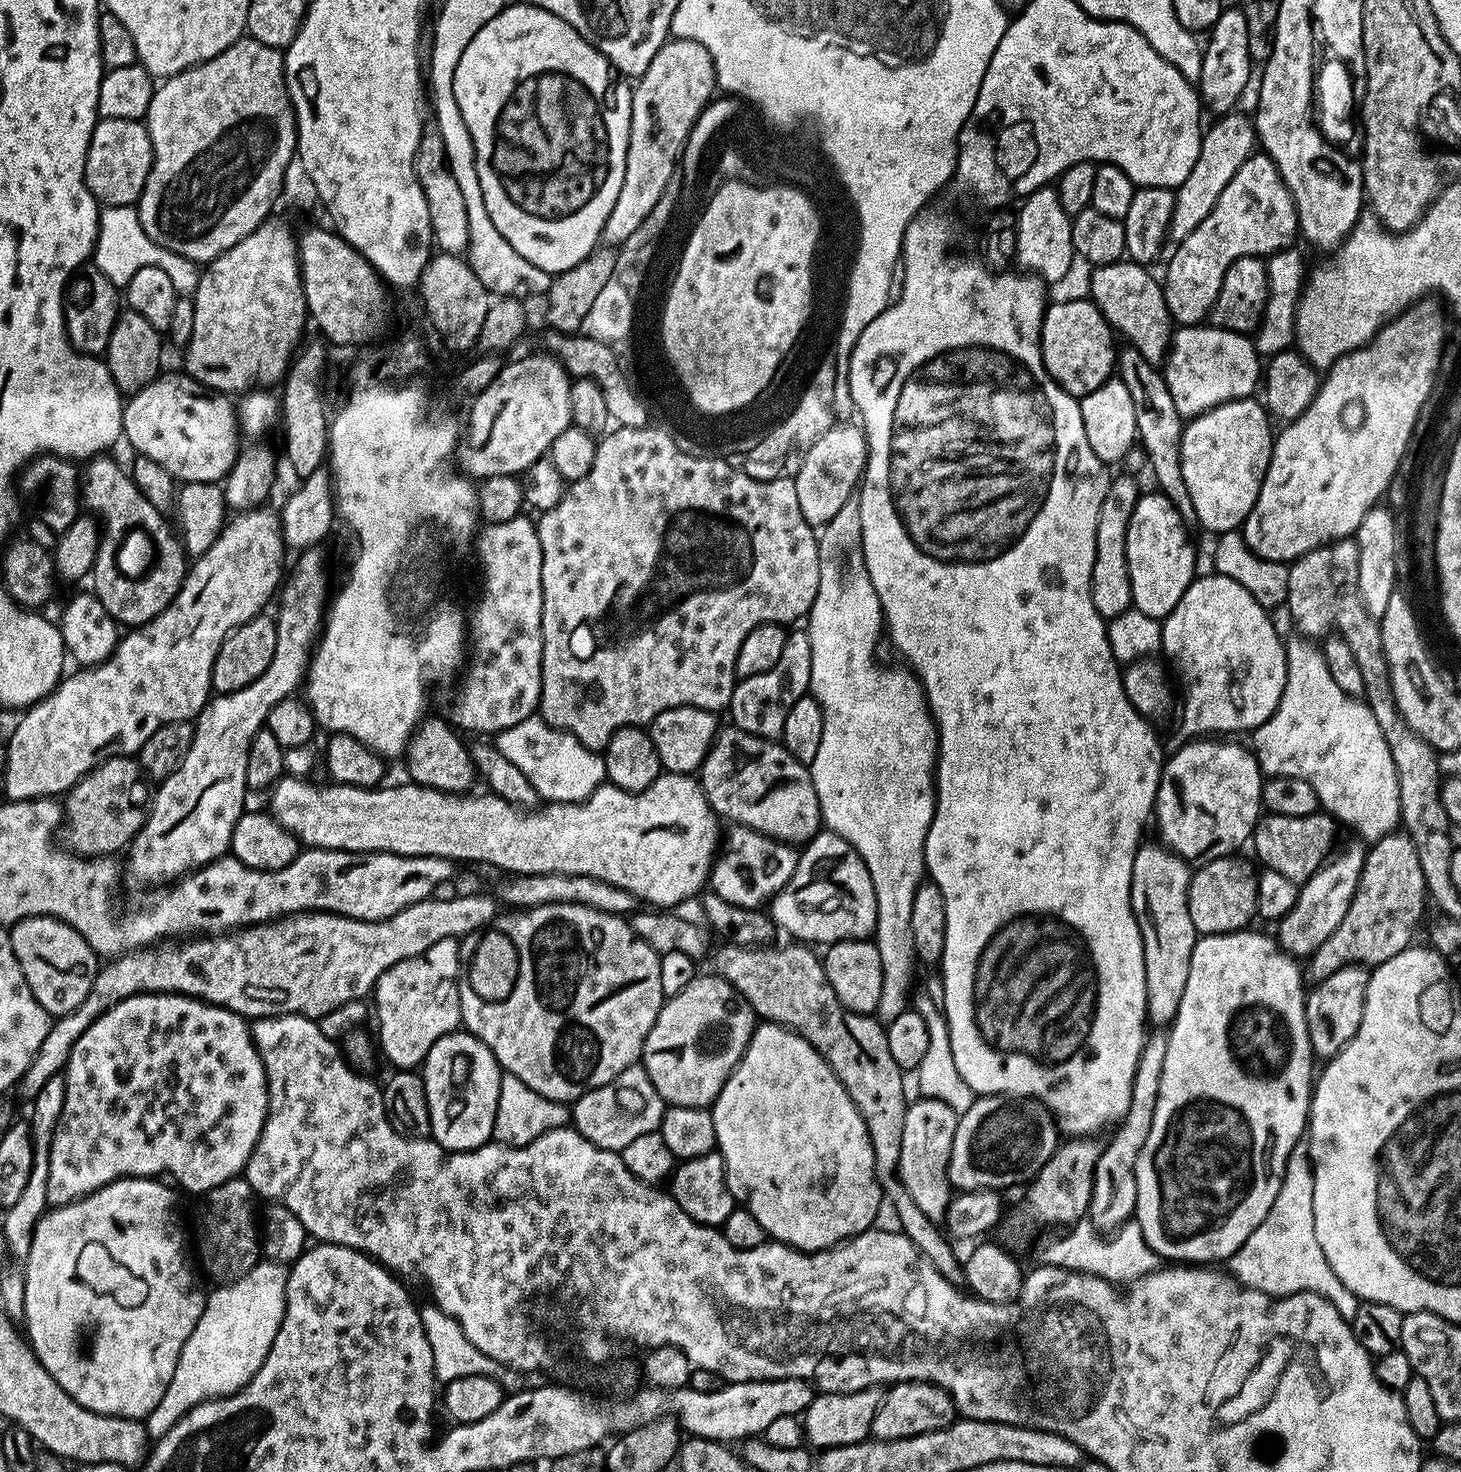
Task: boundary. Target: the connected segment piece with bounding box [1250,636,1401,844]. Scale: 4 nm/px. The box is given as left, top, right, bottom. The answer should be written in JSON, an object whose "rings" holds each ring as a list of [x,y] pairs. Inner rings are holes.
{"rings":[[[1293,637],[1285,641],[1286,685],[1278,709],[1262,726],[1252,730],[1250,747],[1265,777],[1290,777],[1306,781],[1315,797],[1317,794],[1321,809],[1327,815],[1341,825],[1350,826],[1356,831],[1353,833],[1365,843],[1376,843],[1397,831],[1401,823],[1400,787],[1389,743],[1372,708],[1363,699],[1339,689],[1338,682],[1334,681],[1326,667],[1323,651],[1317,647],[1315,650],[1307,637]]]}

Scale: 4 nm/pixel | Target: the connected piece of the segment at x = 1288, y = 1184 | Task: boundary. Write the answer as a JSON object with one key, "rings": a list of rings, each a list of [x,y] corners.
{"rings":[[[1307,1143],[1296,1144],[1294,1150],[1290,1150],[1286,1174],[1270,1214],[1266,1214],[1262,1226],[1242,1242],[1240,1249],[1227,1261],[1226,1268],[1245,1288],[1271,1296],[1313,1292],[1329,1300],[1345,1320],[1350,1322],[1354,1318],[1361,1301],[1346,1290],[1338,1274],[1330,1270],[1330,1262],[1326,1262],[1326,1254],[1322,1254],[1322,1246],[1318,1246],[1318,1237],[1314,1234],[1314,1170]]]}

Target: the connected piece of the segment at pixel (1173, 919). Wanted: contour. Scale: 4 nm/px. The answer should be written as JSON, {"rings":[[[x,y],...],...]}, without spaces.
{"rings":[[[1159,842],[1148,843],[1141,843],[1136,851],[1134,870],[1130,873],[1130,898],[1138,930],[1142,930],[1148,1020],[1156,1026],[1168,1026],[1178,1014],[1178,1002],[1182,1002],[1182,990],[1186,990],[1186,977],[1190,975],[1190,954],[1194,954],[1198,939],[1188,905],[1193,869],[1177,852],[1171,852]]]}

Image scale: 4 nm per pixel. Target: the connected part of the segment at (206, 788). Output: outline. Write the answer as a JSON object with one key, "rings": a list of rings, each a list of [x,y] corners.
{"rings":[[[319,547],[309,548],[301,551],[300,556],[296,560],[296,565],[287,573],[286,579],[283,581],[282,587],[278,592],[278,603],[275,605],[274,619],[276,621],[276,641],[274,642],[274,658],[270,658],[270,666],[266,666],[266,670],[254,682],[250,682],[250,686],[246,686],[242,690],[234,690],[233,692],[225,692],[216,694],[209,699],[205,704],[199,716],[195,717],[194,727],[192,730],[192,741],[190,742],[190,750],[186,750],[186,754],[182,758],[179,766],[169,774],[165,780],[159,781],[157,790],[150,800],[150,807],[147,809],[144,824],[138,830],[138,834],[132,838],[131,844],[126,849],[128,855],[128,864],[126,860],[126,876],[133,880],[136,884],[156,884],[155,886],[167,886],[180,879],[181,876],[188,875],[189,872],[194,872],[198,868],[204,868],[207,864],[213,864],[215,860],[219,860],[231,849],[232,835],[234,834],[234,826],[238,822],[238,818],[243,816],[246,811],[244,805],[244,795],[249,795],[250,789],[246,782],[246,758],[250,754],[250,742],[254,742],[254,734],[258,734],[258,730],[265,727],[268,723],[268,715],[274,706],[278,706],[278,702],[289,699],[293,695],[292,692],[301,687],[304,683],[304,678],[308,674],[308,662],[312,659],[314,645],[324,627],[326,619],[326,609],[330,603],[330,588],[328,592],[328,576],[324,573],[324,556],[320,553]]]}

